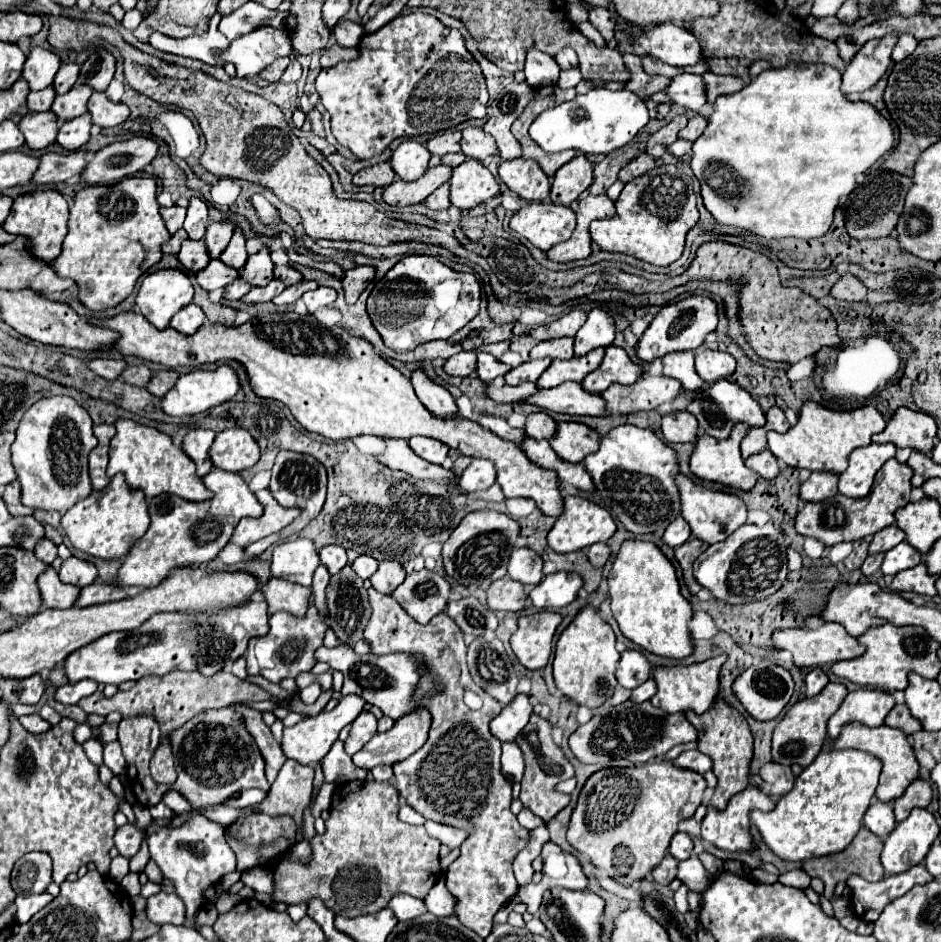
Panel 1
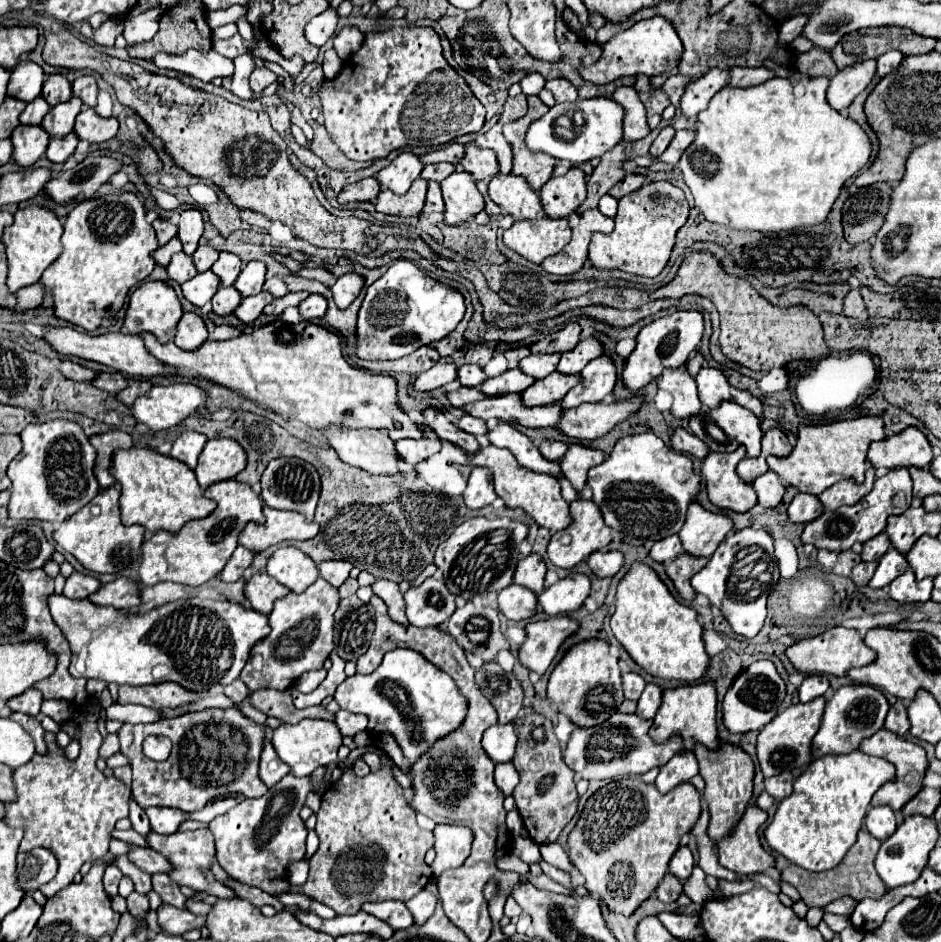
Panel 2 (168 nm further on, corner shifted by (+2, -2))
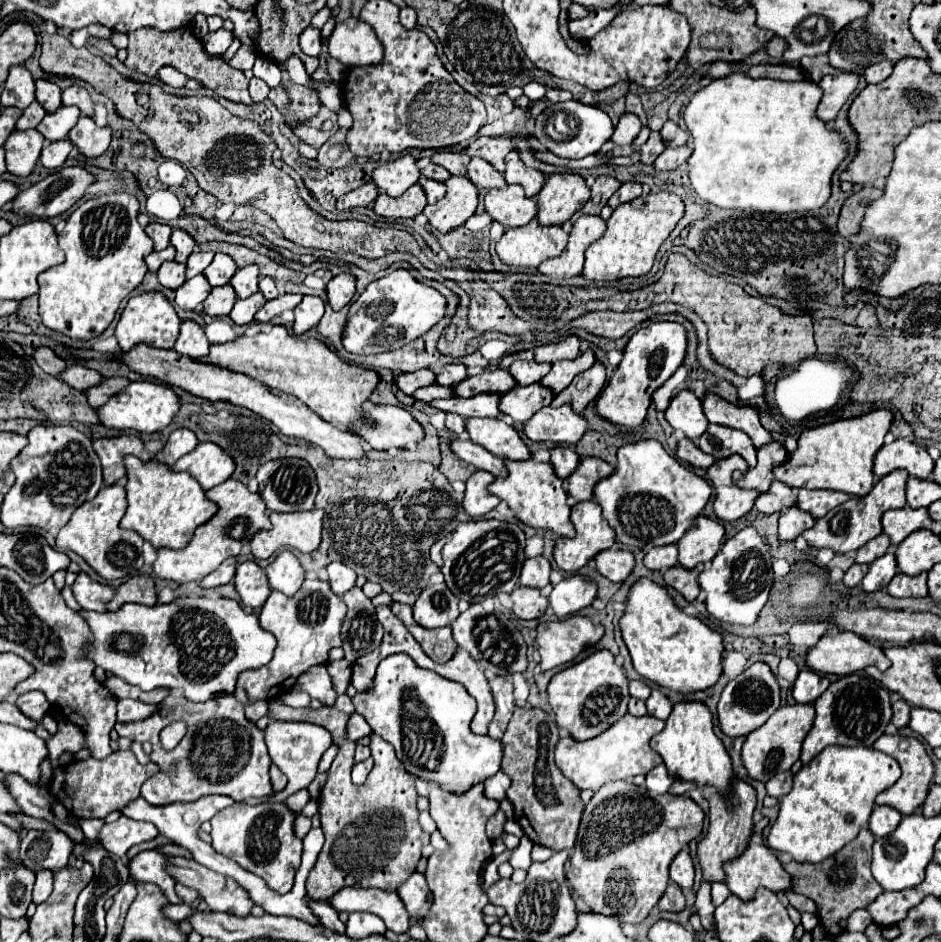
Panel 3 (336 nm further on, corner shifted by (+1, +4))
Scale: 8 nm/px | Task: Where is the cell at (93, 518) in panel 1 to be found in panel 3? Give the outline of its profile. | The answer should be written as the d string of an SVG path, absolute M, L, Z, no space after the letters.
M120 484L102 486L98 496L90 502L84 502L80 508L74 510L70 522L60 528L56 536L58 550L72 550L82 556L102 578L116 580L128 578L138 574L144 560L142 560L142 544L144 538L134 530L120 528L120 520L126 510L126 490Z

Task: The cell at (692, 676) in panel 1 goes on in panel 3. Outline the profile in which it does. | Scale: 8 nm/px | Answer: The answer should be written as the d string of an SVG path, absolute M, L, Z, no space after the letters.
M696 700L678 702L670 712L664 730L650 740L650 746L664 758L664 764L668 764L668 770L672 770L678 780L696 780L702 786L710 784L720 794L726 794L732 780L732 764L722 740L712 728L712 712L706 704Z

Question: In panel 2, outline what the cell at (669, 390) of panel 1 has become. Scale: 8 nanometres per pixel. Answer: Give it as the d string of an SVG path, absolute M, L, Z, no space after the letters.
M631 398L625 402L597 402L597 404L581 404L567 412L555 426L561 434L577 440L595 440L607 434L615 424L631 416L641 406L641 398Z

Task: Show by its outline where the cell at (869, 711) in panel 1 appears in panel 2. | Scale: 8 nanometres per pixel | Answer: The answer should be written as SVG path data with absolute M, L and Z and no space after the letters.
M851 684L839 688L831 698L825 702L825 714L819 732L811 742L811 758L821 758L827 754L845 754L859 748L865 738L871 738L877 730L883 728L889 704L881 690L865 684Z

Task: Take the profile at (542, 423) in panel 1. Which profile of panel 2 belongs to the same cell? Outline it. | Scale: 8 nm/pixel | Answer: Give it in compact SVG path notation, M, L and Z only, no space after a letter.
M541 442L541 446L539 446L539 452L543 454L543 458L547 458L547 460L551 460L551 462L561 462L561 458L565 456L565 452L567 452L567 444L565 442Z

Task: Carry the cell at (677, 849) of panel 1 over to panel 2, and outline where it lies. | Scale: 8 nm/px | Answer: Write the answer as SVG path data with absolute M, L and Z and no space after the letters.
M681 846L681 848L675 852L675 856L671 858L671 862L669 862L669 872L671 872L673 876L677 876L681 882L685 882L685 880L691 876L693 866L695 866L695 862L693 862L691 850L689 850L687 846Z

